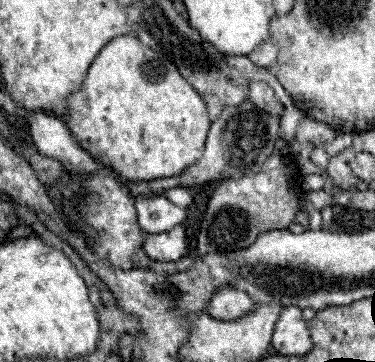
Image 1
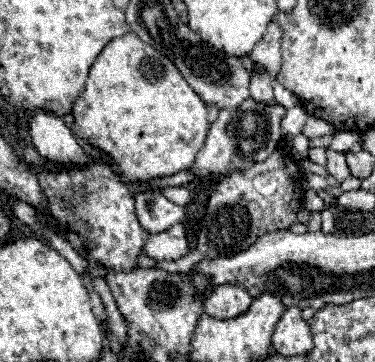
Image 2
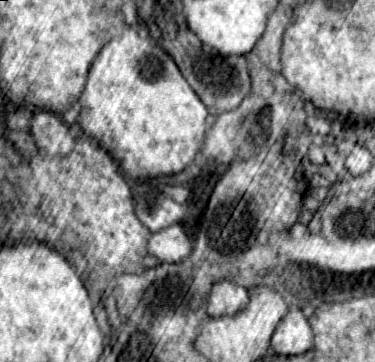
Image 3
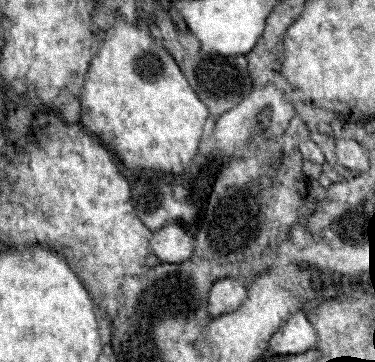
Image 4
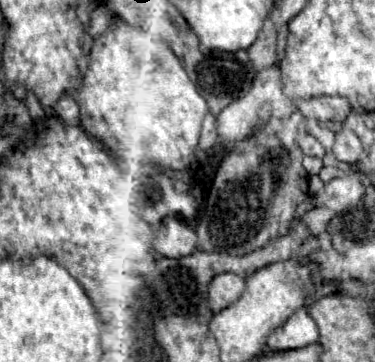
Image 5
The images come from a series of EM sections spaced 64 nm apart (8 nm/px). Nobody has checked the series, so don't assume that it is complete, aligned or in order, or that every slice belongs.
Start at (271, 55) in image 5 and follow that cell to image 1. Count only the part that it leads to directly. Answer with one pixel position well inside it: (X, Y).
(262, 97)

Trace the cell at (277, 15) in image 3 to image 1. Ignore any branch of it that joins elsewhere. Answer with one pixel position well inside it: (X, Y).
(264, 56)

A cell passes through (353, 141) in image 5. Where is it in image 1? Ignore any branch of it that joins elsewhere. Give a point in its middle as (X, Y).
(365, 166)

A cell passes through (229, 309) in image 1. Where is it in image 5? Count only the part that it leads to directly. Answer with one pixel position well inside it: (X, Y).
(227, 286)

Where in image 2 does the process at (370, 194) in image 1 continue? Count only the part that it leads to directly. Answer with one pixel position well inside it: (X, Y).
(365, 201)

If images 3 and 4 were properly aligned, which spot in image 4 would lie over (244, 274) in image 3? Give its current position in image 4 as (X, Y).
(244, 274)

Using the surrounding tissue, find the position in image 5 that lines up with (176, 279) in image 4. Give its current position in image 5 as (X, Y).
(176, 274)

